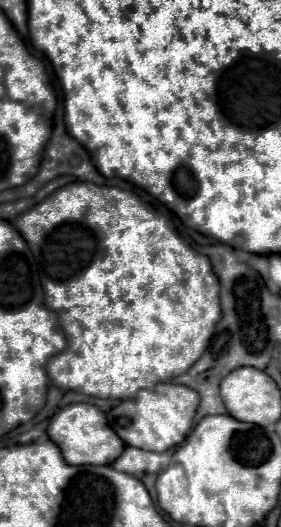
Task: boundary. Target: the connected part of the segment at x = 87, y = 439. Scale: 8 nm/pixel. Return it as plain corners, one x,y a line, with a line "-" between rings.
72,403
60,409
50,419
48,437
60,447
64,461
72,465
112,465
124,451
124,441
108,427
106,415
90,403

